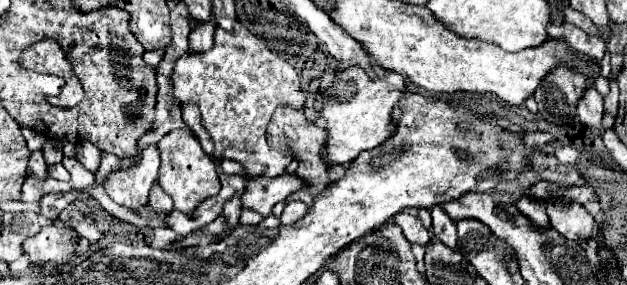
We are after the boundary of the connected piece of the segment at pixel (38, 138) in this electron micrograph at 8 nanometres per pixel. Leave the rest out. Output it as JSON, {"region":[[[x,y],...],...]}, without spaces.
{"region":[[[22,128],[22,134],[26,136],[26,144],[28,144],[28,150],[34,152],[34,150],[42,150],[46,138],[42,132],[36,132],[32,128]]]}

